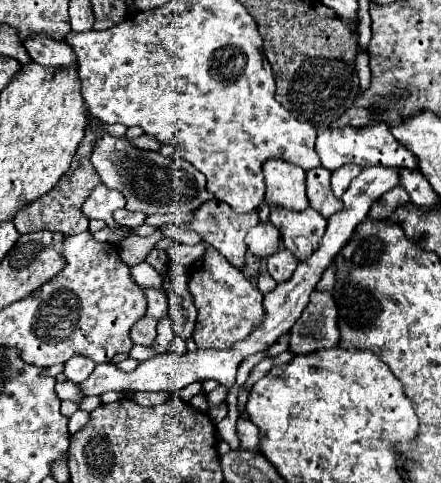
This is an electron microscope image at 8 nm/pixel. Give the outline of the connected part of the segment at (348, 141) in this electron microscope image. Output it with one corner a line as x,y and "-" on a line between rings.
325,129
319,133
315,141
315,151
321,157
321,165
329,171
337,169
345,163
355,163
361,167
405,167
405,169
419,169
419,159
395,137
389,129

